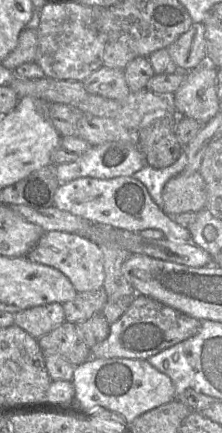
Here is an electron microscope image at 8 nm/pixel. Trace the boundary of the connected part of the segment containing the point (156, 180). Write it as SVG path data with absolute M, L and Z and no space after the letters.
M184 148L178 160L172 165L161 169L146 165L141 170L134 173L132 177L145 185L154 202L160 207L160 209L162 209L162 190L165 184L172 177L182 172L186 165L187 154Z

